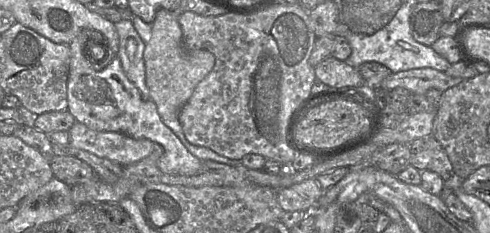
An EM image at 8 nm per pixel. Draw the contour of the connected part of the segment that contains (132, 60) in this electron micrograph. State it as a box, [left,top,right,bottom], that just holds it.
[114,20,150,99]

